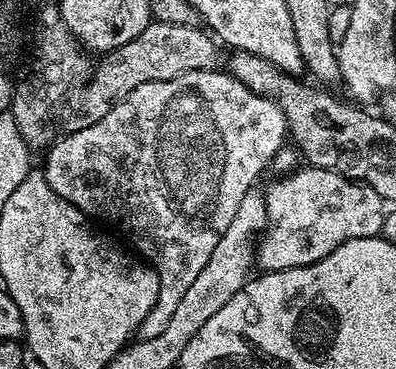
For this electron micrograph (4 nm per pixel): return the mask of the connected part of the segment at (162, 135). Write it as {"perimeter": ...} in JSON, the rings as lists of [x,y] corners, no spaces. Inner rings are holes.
{"perimeter":[[[190,71],[169,81],[137,85],[101,121],[76,131],[68,130],[46,152],[45,174],[53,193],[69,201],[84,216],[92,215],[116,227],[132,243],[130,246],[155,268],[159,278],[157,301],[149,317],[141,321],[139,339],[157,337],[169,325],[181,297],[185,297],[197,273],[205,269],[205,261],[217,249],[217,241],[221,241],[225,229],[229,229],[241,197],[258,184],[255,182],[259,174],[272,166],[275,154],[285,146],[289,135],[287,118],[273,100],[253,93],[253,89],[241,85],[230,73],[220,71]]]}

